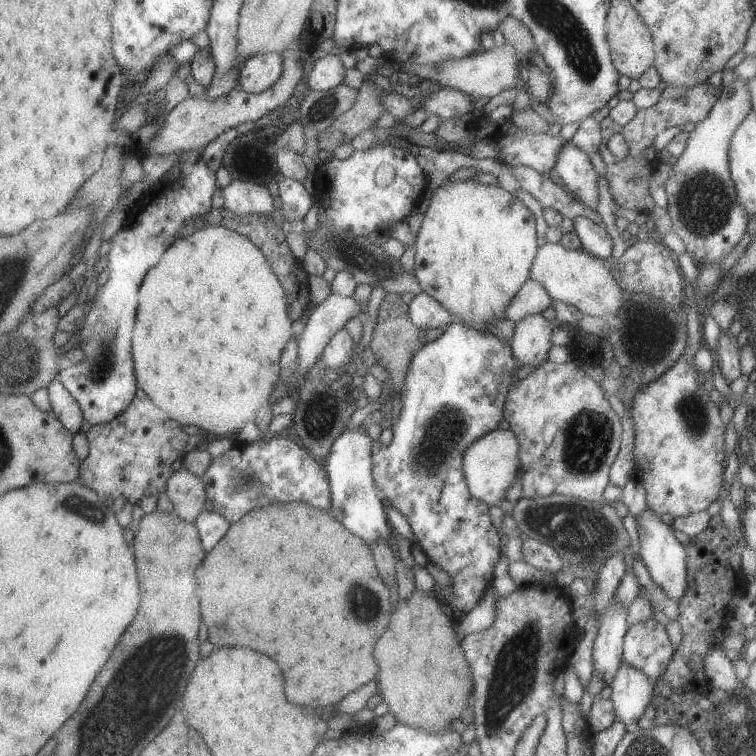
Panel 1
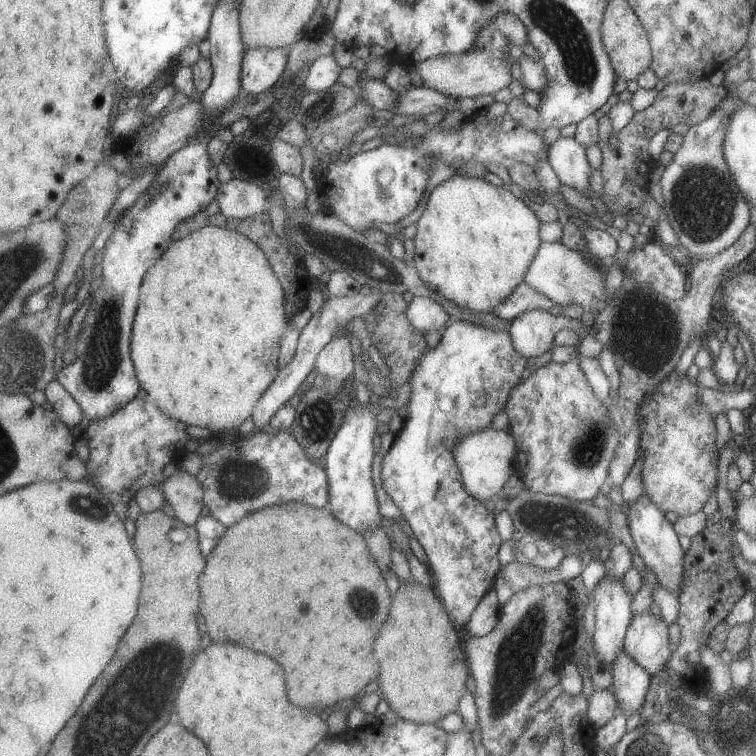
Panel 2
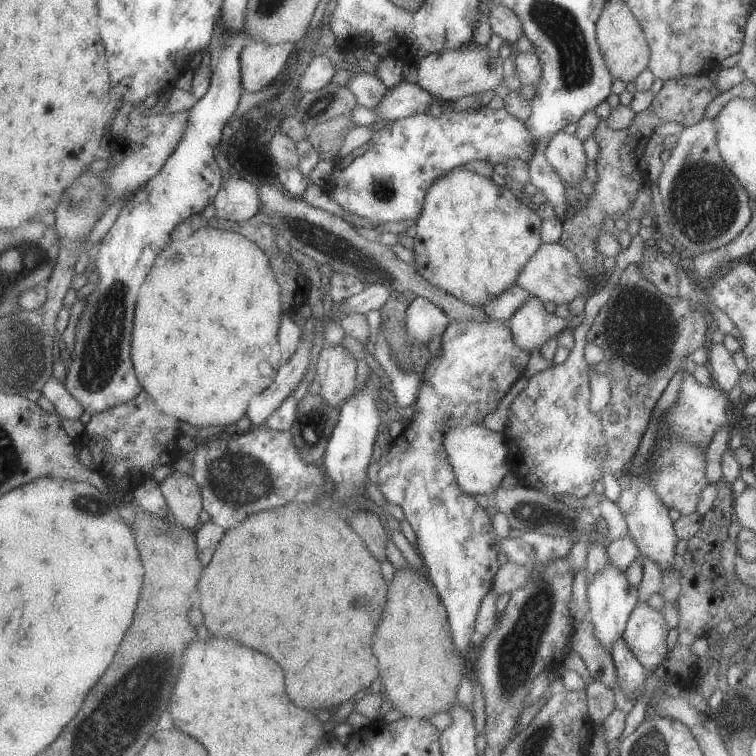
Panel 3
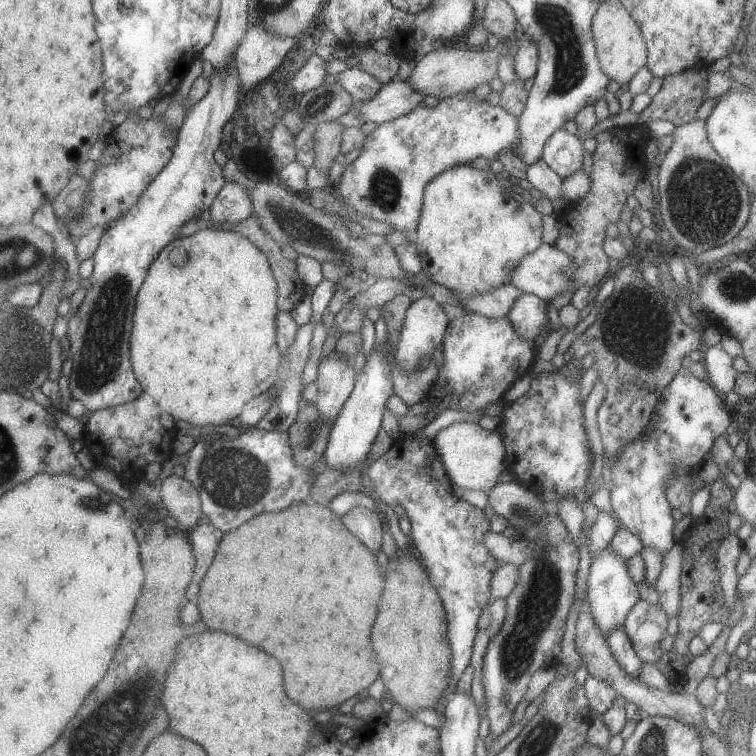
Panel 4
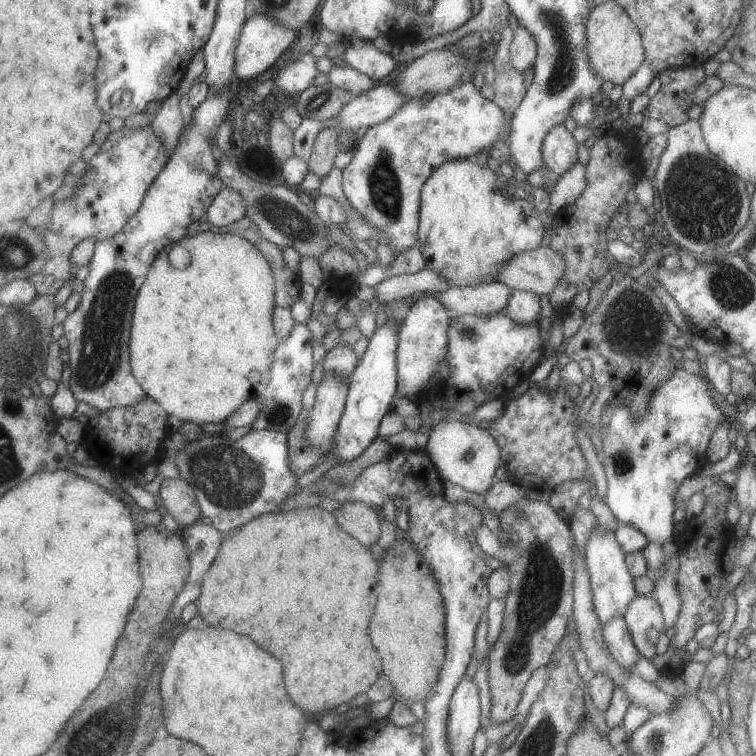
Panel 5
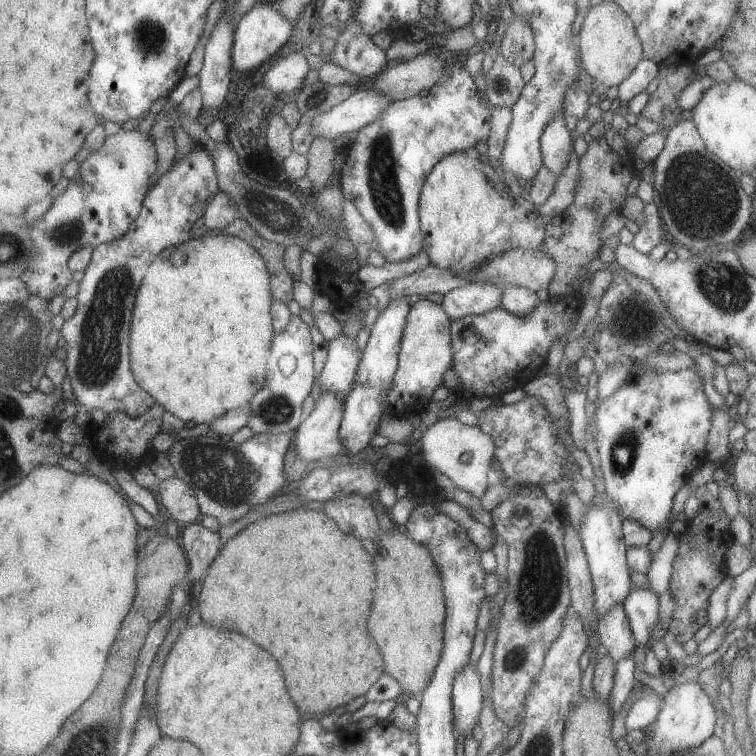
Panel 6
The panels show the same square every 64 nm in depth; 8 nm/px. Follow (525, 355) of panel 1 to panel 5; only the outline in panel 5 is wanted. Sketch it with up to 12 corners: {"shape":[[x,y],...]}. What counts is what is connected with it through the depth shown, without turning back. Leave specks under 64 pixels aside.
{"shape":[[514,289],[505,310],[515,322],[538,323],[540,296]]}

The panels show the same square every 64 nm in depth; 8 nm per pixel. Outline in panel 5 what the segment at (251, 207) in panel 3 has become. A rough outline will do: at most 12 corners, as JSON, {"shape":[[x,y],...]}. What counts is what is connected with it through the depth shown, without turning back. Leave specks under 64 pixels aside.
{"shape":[[225,186],[208,208],[216,228],[246,217],[240,192]]}

